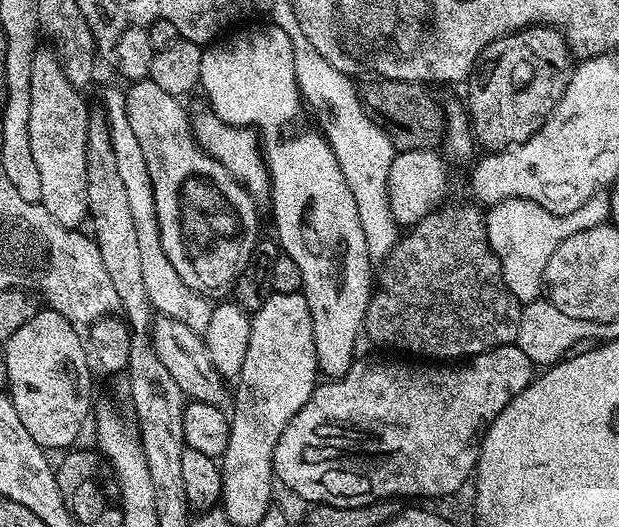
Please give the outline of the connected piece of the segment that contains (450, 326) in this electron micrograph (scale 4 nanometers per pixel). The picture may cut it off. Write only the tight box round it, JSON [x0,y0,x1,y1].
[363,203,521,362]

